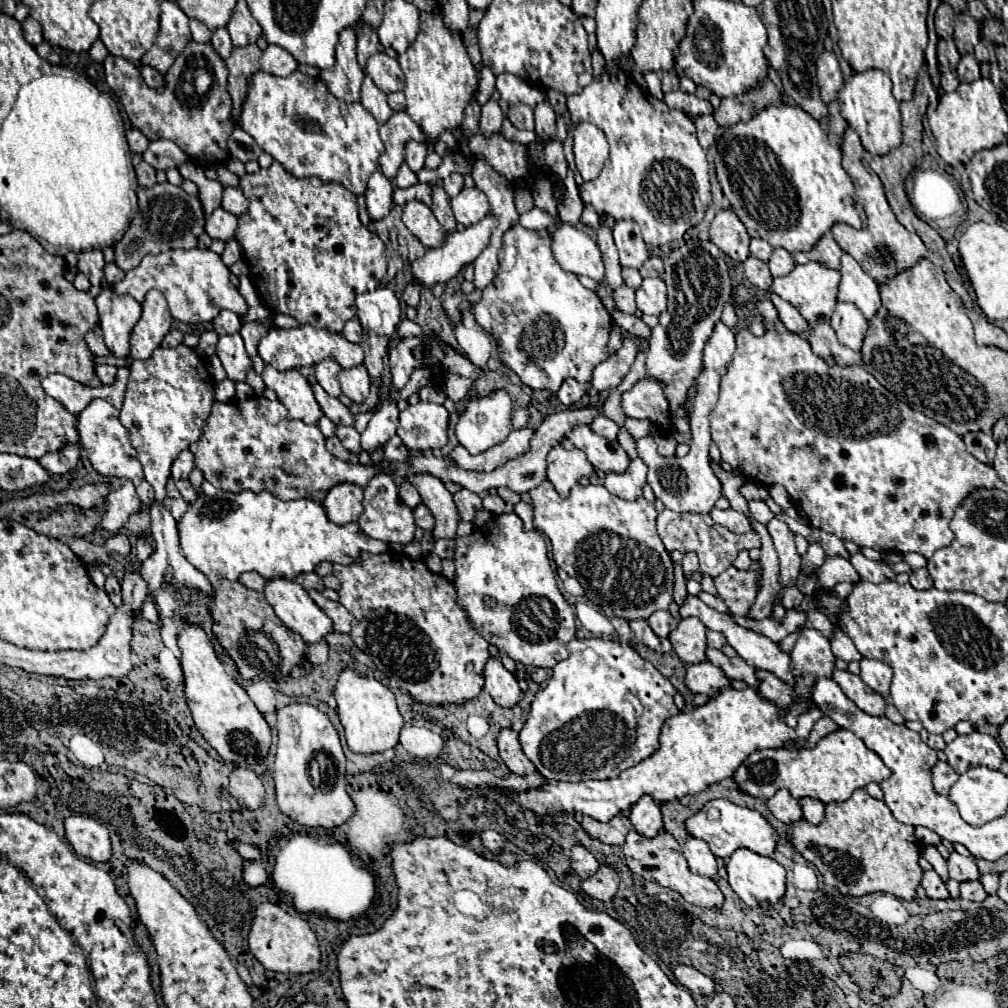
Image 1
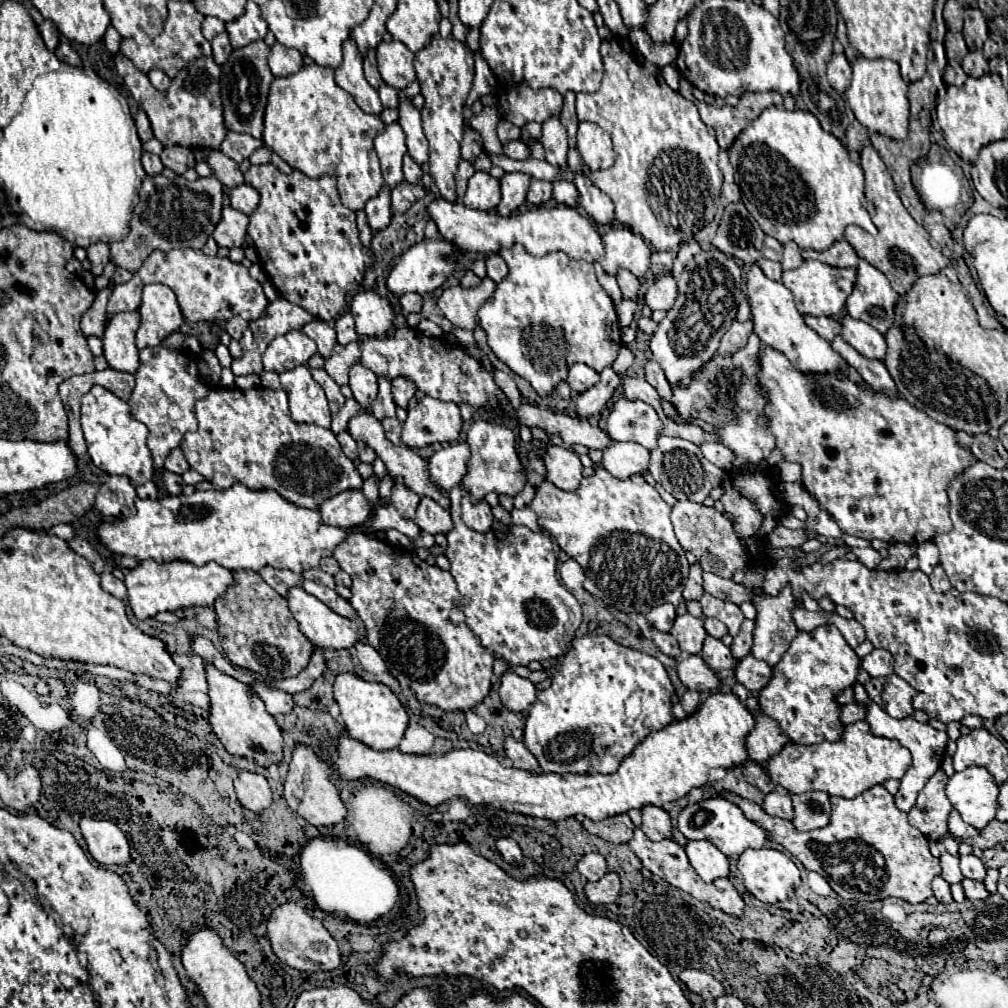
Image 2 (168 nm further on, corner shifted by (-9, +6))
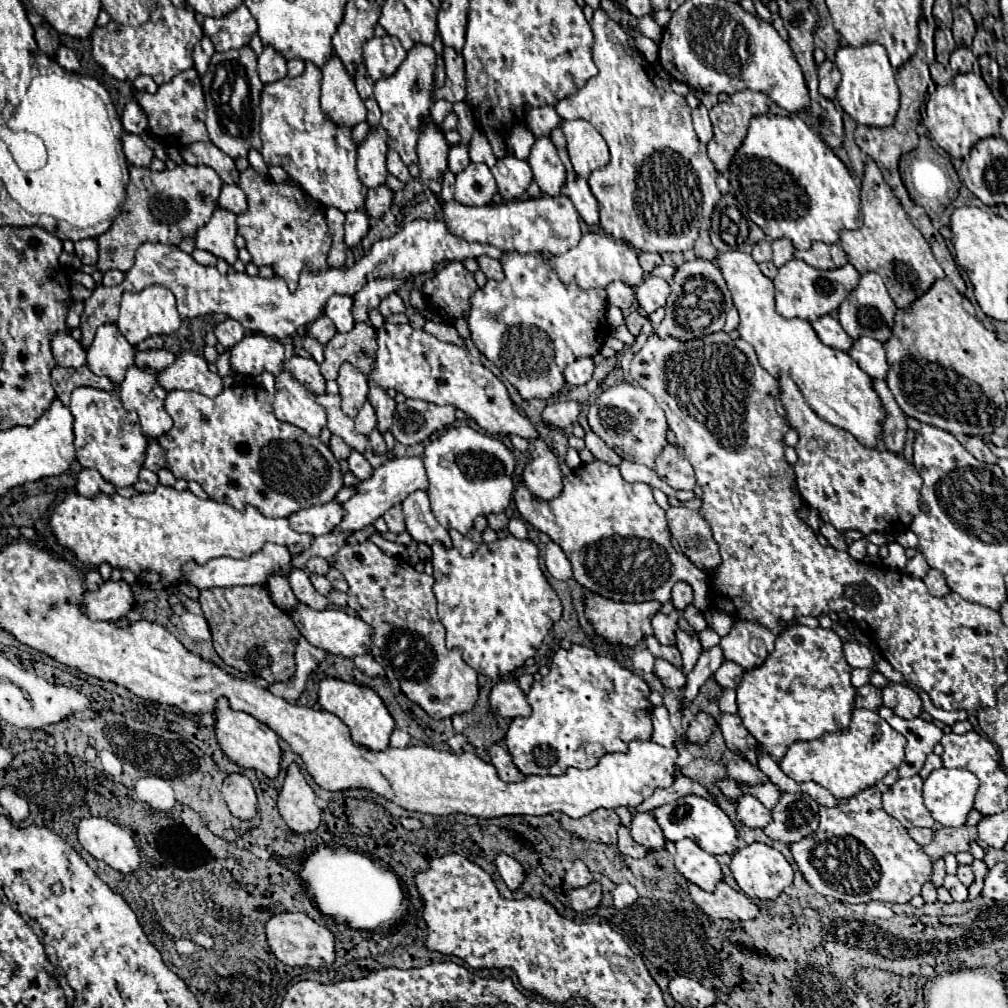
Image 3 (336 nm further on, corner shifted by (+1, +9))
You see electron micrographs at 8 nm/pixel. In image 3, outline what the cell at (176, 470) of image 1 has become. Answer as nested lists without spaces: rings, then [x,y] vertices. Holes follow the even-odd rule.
[[[154,438],[148,440],[148,456],[146,456],[146,460],[144,460],[142,466],[148,468],[148,470],[152,470],[152,472],[158,472],[158,470],[166,468],[164,450],[160,448],[160,444],[158,444]]]

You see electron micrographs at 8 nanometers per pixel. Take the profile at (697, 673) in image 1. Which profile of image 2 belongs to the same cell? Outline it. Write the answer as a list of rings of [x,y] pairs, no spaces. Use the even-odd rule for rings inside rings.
[[[690,655],[690,659],[678,663],[678,677],[688,689],[694,689],[700,693],[702,691],[714,693],[714,689],[720,687],[718,673],[714,669],[706,667],[706,663],[702,663],[700,655]]]

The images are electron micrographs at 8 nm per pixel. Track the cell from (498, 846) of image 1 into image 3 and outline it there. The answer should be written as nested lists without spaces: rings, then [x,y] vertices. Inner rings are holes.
[[[498,854],[498,872],[500,872],[502,880],[506,882],[506,886],[512,892],[516,892],[522,886],[522,882],[524,882],[522,866],[514,858],[510,858],[506,854]]]

